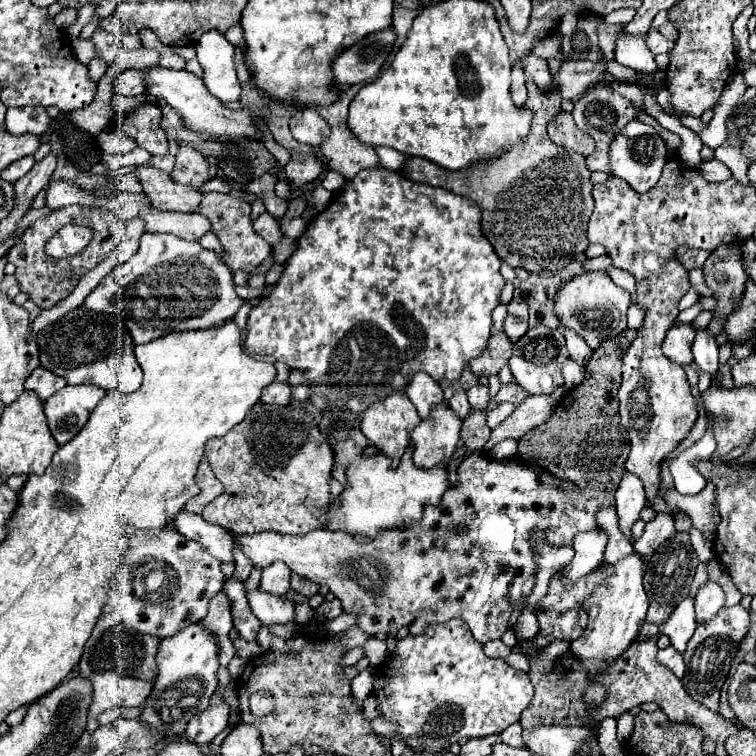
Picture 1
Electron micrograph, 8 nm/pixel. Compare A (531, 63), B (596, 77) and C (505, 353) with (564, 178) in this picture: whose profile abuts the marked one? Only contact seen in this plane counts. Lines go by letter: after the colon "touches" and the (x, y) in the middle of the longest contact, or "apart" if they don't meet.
A: touches (536, 85)
B: touches (558, 91)
C: apart

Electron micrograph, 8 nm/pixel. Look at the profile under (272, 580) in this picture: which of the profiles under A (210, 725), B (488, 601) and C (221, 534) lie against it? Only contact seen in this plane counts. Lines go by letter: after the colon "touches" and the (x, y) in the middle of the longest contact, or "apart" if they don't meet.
A: apart
B: touches (280, 561)
C: apart

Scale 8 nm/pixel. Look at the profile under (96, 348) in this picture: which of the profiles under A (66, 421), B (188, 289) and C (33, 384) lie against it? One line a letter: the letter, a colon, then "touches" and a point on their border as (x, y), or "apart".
A: touches (89, 384)
B: touches (116, 317)
C: touches (54, 373)

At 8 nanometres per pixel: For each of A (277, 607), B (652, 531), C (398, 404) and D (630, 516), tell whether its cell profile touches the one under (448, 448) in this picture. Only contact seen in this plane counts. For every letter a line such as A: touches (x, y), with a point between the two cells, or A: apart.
A: apart
B: apart
C: touches (411, 431)
D: apart

